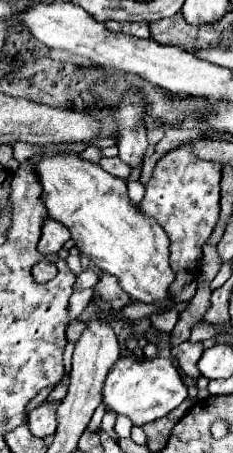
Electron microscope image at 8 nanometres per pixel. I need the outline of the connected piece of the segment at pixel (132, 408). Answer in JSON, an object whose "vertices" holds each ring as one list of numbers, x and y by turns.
{"vertices":[[121,357,115,361,107,379,103,383,103,403,119,415,125,415,133,421,133,425,143,427,159,417,165,417,178,407,188,396,188,390,183,383,173,359,153,357,153,359,135,359]]}

